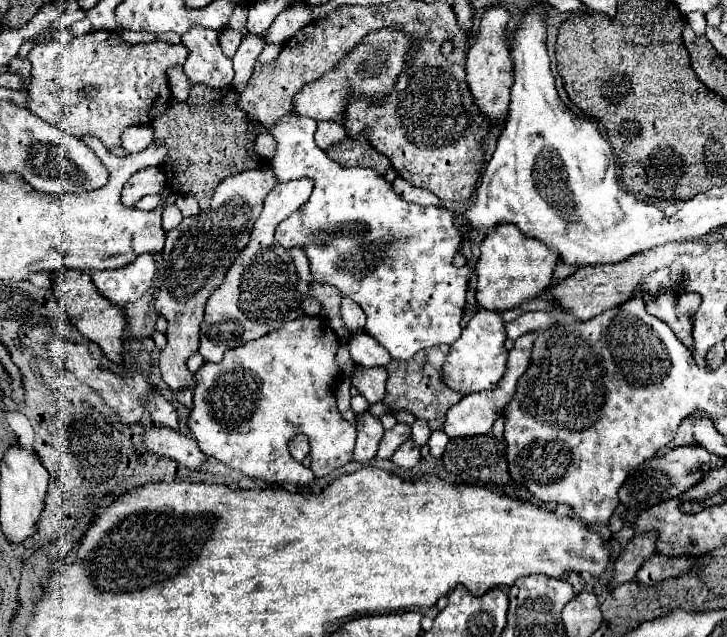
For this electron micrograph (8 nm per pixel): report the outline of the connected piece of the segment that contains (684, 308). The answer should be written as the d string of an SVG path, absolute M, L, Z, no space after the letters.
M683 293L683 295L677 299L677 313L693 317L695 311L699 309L699 305L701 305L699 293Z

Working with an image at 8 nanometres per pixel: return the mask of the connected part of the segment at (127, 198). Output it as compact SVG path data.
M147 167L131 175L131 179L123 187L123 205L133 207L141 197L161 193L165 187L165 175L159 171L159 167Z

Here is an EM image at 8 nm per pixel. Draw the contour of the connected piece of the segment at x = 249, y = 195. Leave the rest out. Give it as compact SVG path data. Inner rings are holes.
M271 167L251 169L231 175L219 183L211 199L211 207L195 217L185 217L177 229L167 231L167 243L163 249L165 275L161 287L155 293L155 309L167 323L167 347L161 351L159 369L163 381L173 393L179 393L193 383L193 375L187 369L187 359L199 349L199 325L203 321L203 309L209 295L223 283L223 277L241 249L245 249L251 227L261 215L263 199L275 187Z

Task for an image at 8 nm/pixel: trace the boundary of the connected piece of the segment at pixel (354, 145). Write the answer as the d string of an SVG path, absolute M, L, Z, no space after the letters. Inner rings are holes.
M365 133L345 137L343 141L333 143L327 149L327 155L333 161L337 161L341 167L357 167L357 165L369 167L369 169L377 171L381 177L393 167L387 155L373 149L373 145L371 145L371 141L367 139Z

